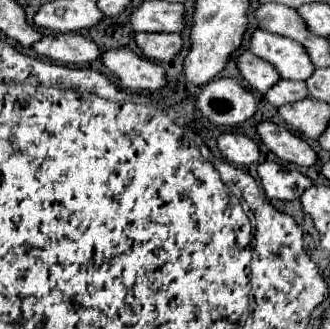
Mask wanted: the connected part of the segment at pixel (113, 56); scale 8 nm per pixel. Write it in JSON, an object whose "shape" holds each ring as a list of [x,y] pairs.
{"shape":[[[107,50],[103,52],[101,62],[119,78],[125,90],[157,90],[165,86],[165,70],[131,50]]]}

